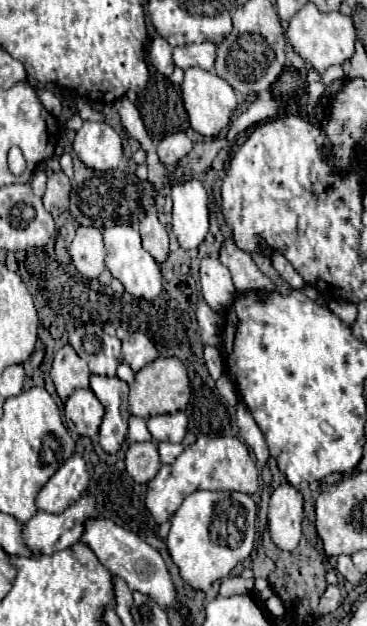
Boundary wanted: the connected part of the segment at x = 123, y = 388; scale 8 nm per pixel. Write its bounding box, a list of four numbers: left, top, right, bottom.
[91,375,129,455]

